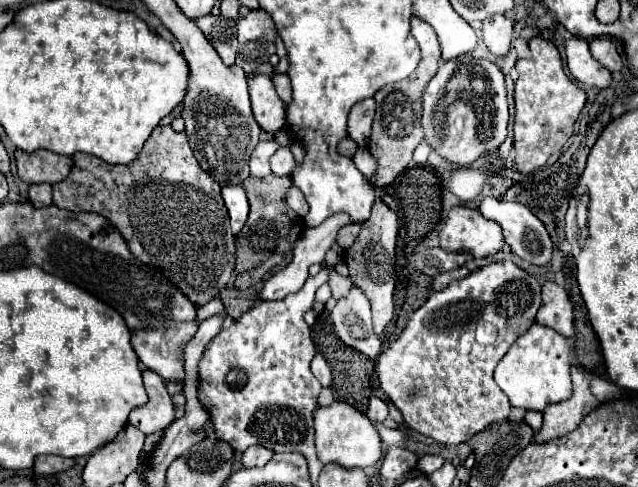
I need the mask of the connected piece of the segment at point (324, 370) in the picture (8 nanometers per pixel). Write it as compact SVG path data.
M320 353L312 359L312 373L314 373L314 377L316 377L324 387L330 385L330 381L332 381L332 373L330 373L330 367L328 367L326 359L324 359Z

